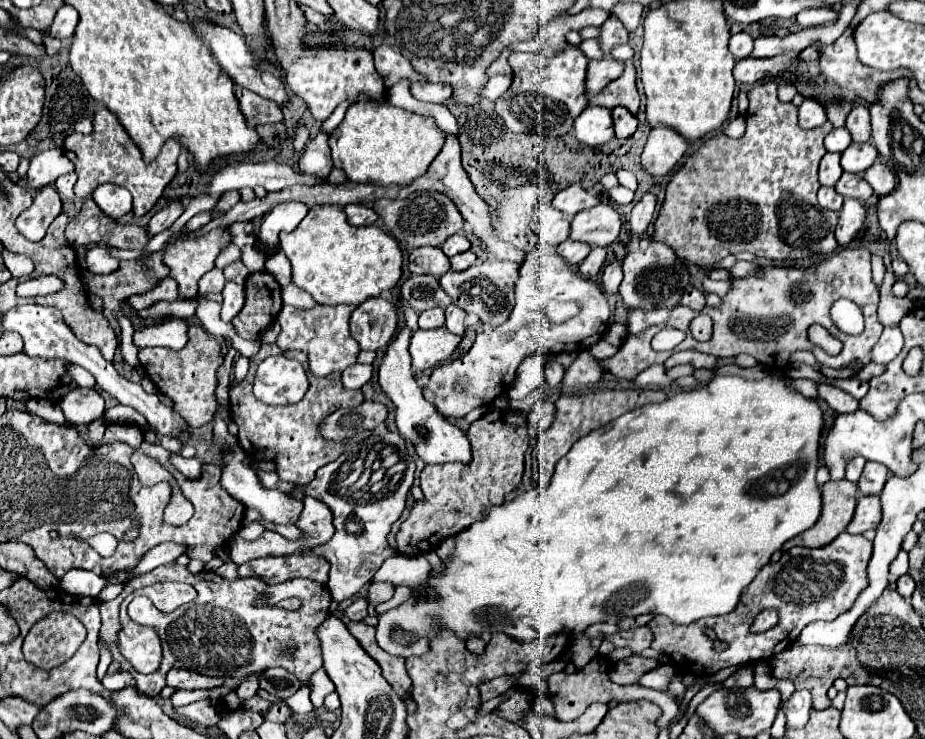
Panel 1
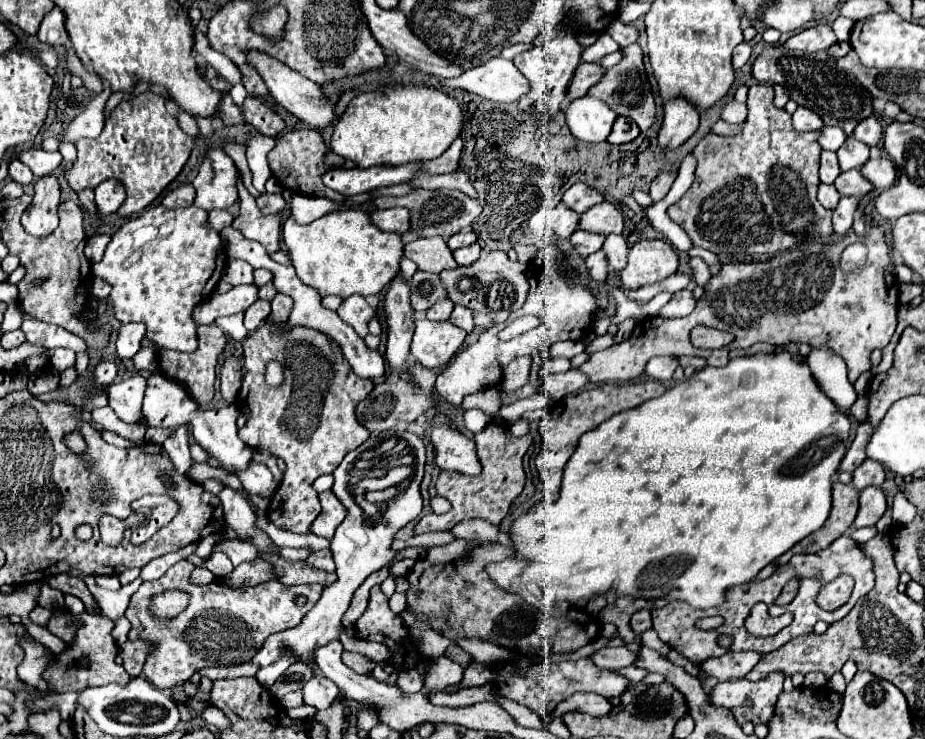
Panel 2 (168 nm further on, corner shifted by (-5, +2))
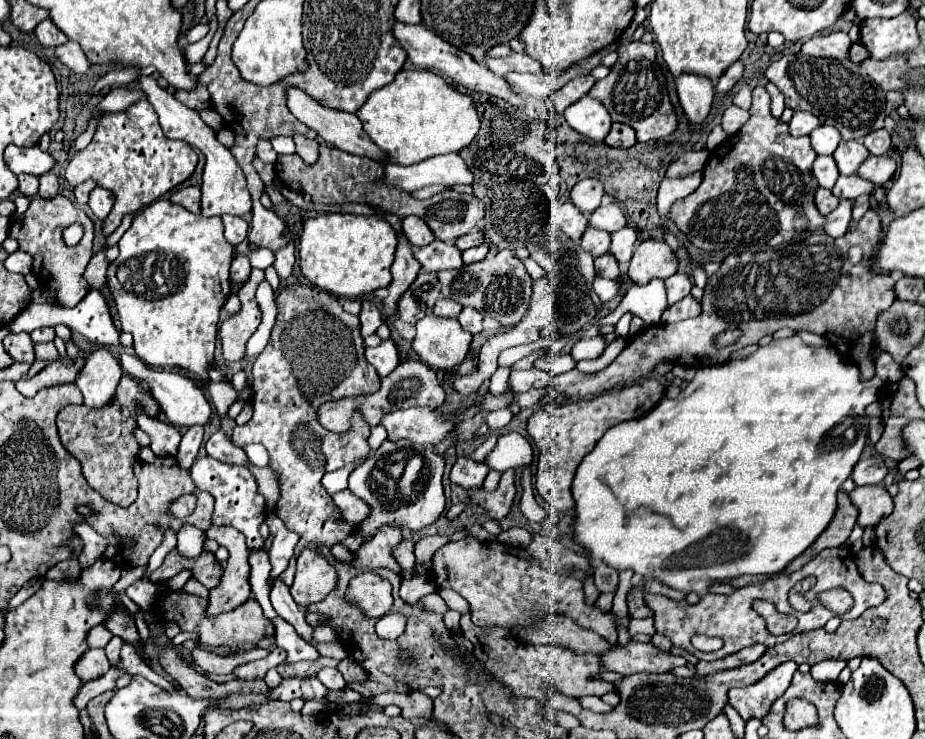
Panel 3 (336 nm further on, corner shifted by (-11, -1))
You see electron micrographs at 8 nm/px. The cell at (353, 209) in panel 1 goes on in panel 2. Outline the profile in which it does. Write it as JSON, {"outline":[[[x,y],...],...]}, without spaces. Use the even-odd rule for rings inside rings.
{"outline":[[[407,208],[375,210],[375,212],[371,212],[371,220],[377,228],[383,228],[385,232],[395,232],[395,234],[407,234],[409,232],[409,212],[407,212]]]}

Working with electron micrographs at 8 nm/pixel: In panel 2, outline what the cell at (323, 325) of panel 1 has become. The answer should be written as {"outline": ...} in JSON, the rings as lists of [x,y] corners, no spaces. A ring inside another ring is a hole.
{"outline":[[[349,296],[341,308],[337,310],[337,314],[341,316],[343,322],[347,322],[349,326],[355,328],[355,332],[365,338],[367,336],[367,324],[371,320],[371,316],[375,316],[375,310],[367,304],[367,300],[363,296]]]}

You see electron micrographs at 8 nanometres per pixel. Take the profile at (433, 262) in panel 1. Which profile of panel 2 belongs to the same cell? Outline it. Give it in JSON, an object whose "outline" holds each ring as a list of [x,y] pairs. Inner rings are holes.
{"outline":[[[441,236],[433,238],[415,238],[405,246],[405,256],[411,258],[419,270],[425,272],[443,272],[447,268],[455,268],[457,262],[445,240]]]}

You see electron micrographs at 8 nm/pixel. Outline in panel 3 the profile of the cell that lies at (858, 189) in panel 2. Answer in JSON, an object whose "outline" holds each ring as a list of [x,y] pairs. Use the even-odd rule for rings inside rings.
{"outline":[[[849,175],[849,177],[839,177],[835,187],[833,187],[833,195],[839,199],[857,199],[859,195],[871,195],[875,189],[873,183],[865,181],[859,175]]]}

